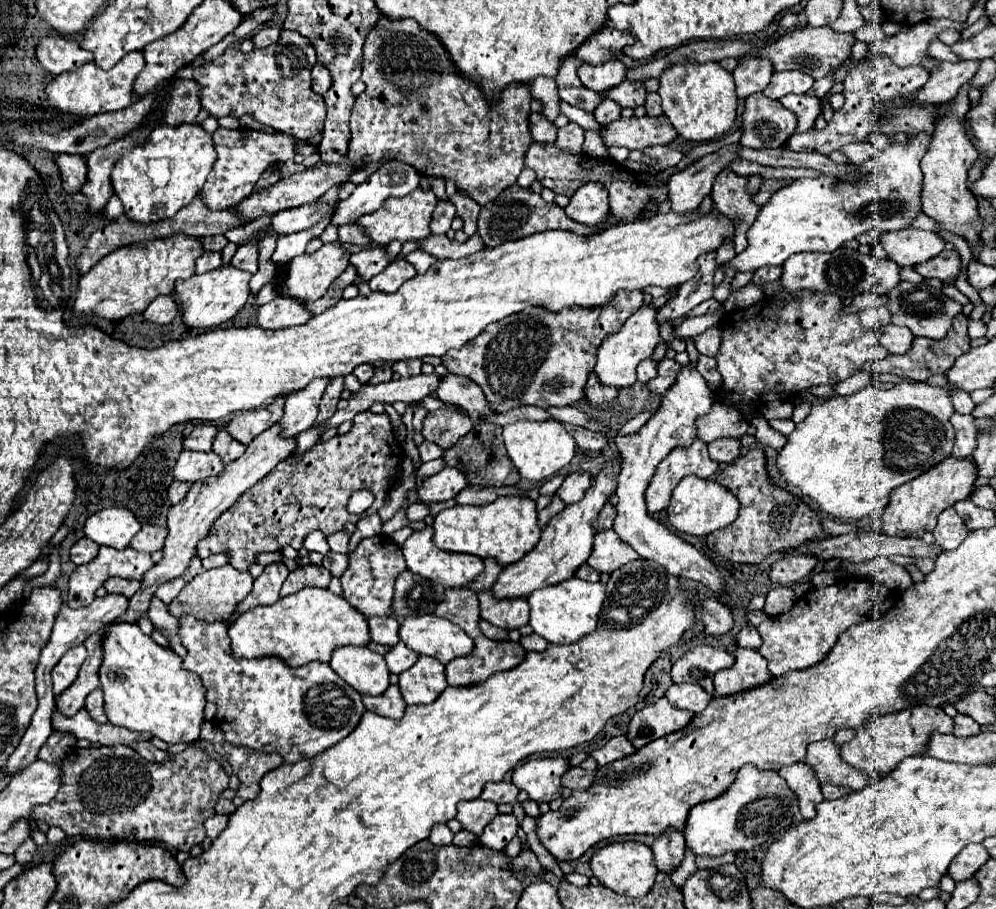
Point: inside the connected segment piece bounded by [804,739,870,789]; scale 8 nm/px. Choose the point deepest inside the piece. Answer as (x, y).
(824, 757)

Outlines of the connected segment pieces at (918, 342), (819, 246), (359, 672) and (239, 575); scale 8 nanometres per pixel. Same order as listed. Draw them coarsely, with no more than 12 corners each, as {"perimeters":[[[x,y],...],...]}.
{"perimeters":[[[968,317],[954,319],[942,341],[916,337],[904,355],[862,369],[926,381],[970,351]],[[932,135],[892,141],[860,179],[796,179],[728,265],[756,271],[922,213]],[[368,647],[334,649],[330,667],[362,695],[390,685],[384,657]],[[232,565],[196,575],[170,603],[174,617],[226,621],[252,589]]]}

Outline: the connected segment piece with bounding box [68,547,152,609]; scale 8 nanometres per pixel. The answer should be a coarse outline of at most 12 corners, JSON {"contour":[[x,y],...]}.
{"contour":[[100,547],[70,575],[68,605],[86,607],[110,577],[138,579],[148,553]]}

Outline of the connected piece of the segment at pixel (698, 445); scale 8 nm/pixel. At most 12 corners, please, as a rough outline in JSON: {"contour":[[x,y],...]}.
{"contour":[[704,441],[660,461],[644,493],[648,515],[668,507],[682,477],[718,471]]}

